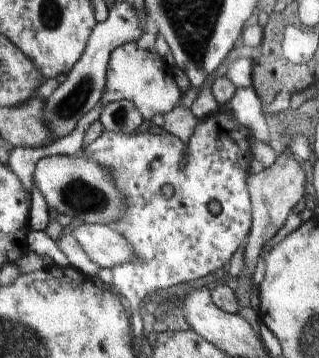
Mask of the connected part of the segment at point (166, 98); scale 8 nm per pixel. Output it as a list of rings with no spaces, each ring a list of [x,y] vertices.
[[[145,32],[137,41],[129,41],[113,49],[106,70],[103,107],[113,101],[128,100],[137,107],[145,121],[152,121],[155,115],[165,115],[171,109],[181,105],[184,93],[179,90],[172,70],[159,59],[155,49],[156,35]]]

